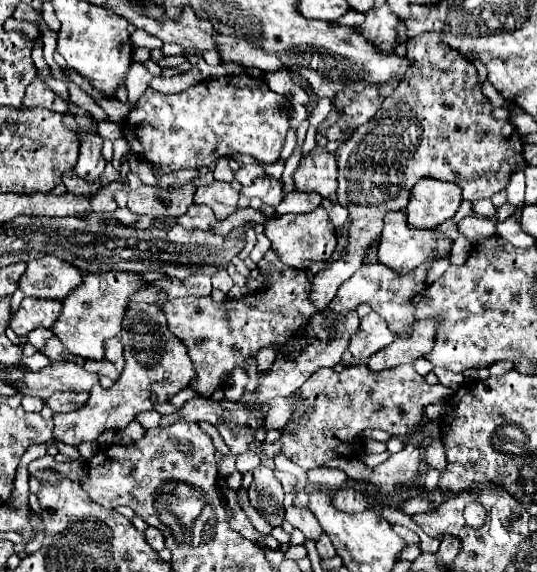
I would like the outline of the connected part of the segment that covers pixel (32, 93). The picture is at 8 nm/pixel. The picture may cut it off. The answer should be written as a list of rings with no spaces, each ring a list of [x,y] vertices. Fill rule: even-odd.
[[[38,75],[36,81],[28,87],[26,91],[26,97],[22,101],[22,107],[24,109],[36,109],[36,107],[44,107],[44,109],[50,109],[54,113],[66,113],[68,111],[68,103],[56,95],[52,89],[46,87],[44,79]]]

